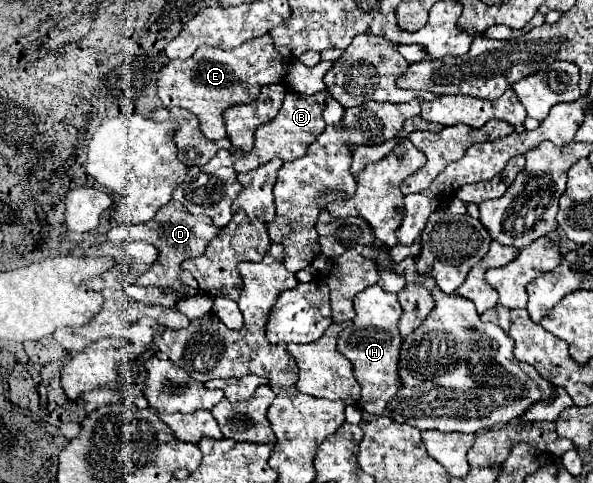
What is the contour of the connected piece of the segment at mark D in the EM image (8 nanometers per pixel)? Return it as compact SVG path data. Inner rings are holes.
M170 201L168 205L160 207L148 223L122 225L122 227L128 227L128 241L146 241L146 243L152 243L160 251L158 261L152 265L152 269L148 273L144 273L142 277L138 277L138 281L136 281L138 285L142 285L142 287L168 287L168 289L174 289L182 297L196 294L199 289L198 283L194 277L188 276L186 271L182 271L180 265L184 259L200 257L204 253L204 249L208 247L208 241L212 241L212 237L220 235L220 229L216 225L212 225L210 217L192 215L176 201Z

